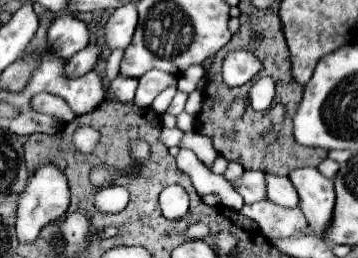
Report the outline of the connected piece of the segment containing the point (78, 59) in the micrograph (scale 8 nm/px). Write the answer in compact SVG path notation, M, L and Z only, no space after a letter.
M89 44L81 52L77 52L73 58L69 58L69 62L65 66L67 76L77 78L77 76L83 76L83 74L91 72L95 68L95 64L99 62L99 58L101 58L101 50L103 48L99 44Z

